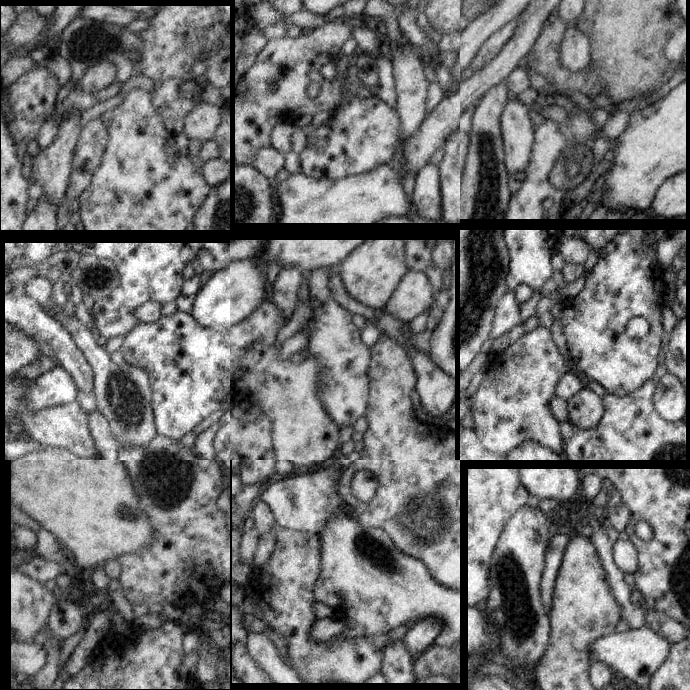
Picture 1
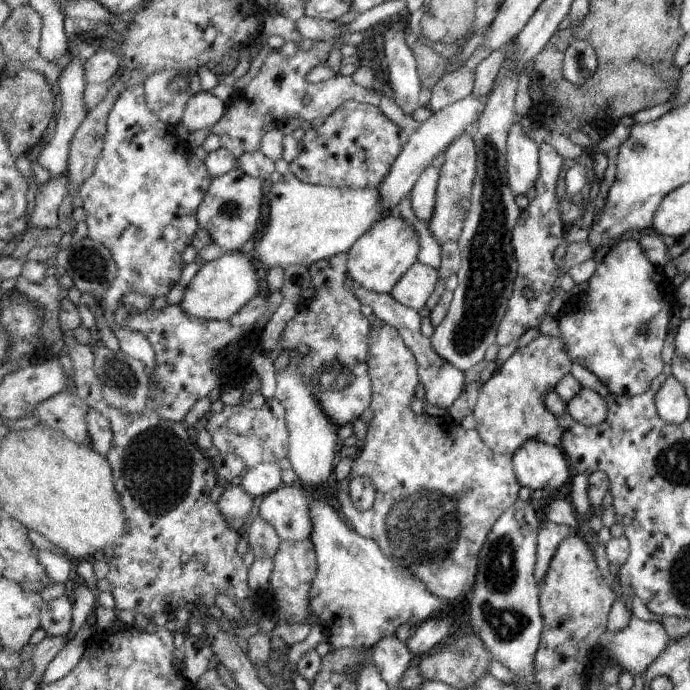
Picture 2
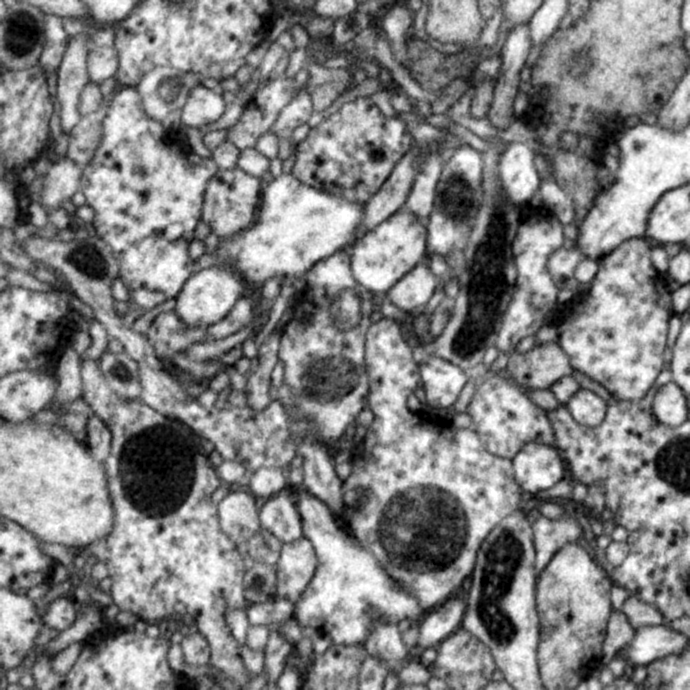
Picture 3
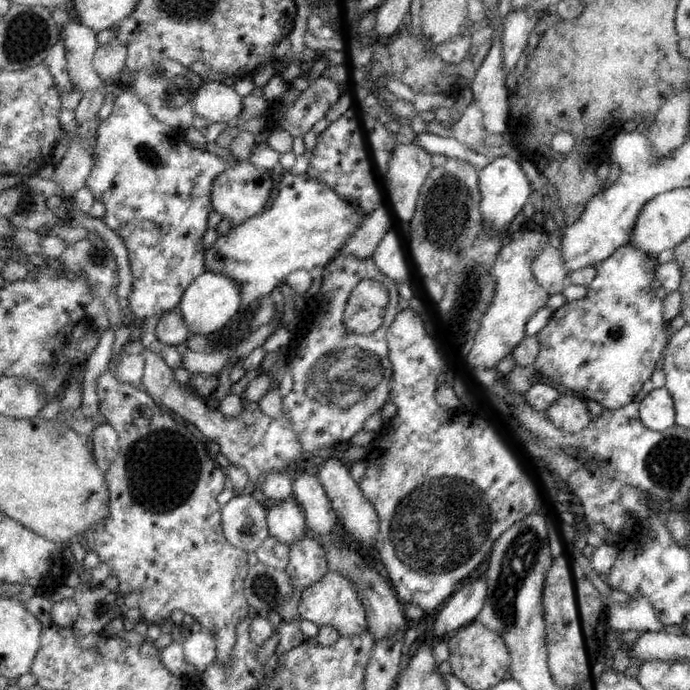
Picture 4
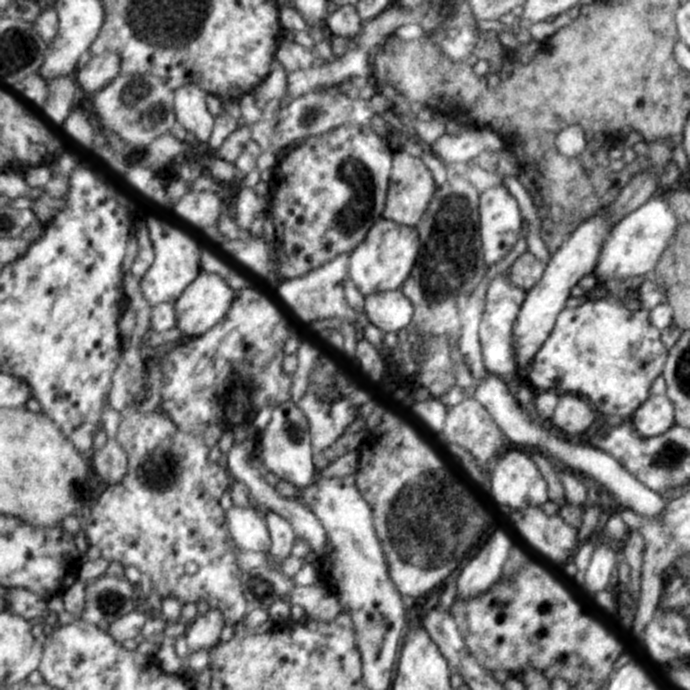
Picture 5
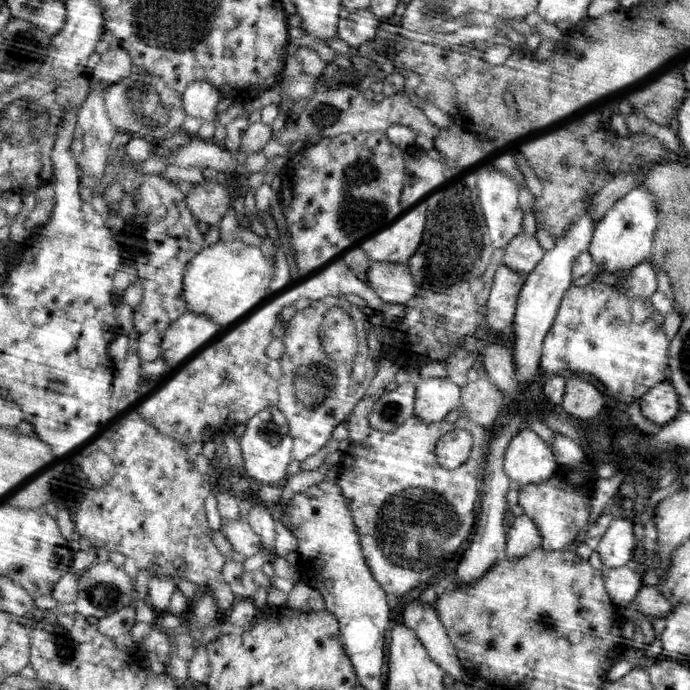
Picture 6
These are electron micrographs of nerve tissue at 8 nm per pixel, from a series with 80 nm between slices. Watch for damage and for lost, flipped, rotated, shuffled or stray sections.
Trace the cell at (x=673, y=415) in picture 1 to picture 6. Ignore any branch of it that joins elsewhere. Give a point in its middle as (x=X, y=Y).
(x=660, y=405)

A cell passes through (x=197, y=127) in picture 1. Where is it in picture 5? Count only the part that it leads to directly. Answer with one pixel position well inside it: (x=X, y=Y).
(x=191, y=102)

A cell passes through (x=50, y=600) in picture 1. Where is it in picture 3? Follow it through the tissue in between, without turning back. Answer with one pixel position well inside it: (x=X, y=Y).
(x=13, y=626)

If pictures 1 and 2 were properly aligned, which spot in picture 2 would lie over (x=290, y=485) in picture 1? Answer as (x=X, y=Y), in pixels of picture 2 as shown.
(x=289, y=492)

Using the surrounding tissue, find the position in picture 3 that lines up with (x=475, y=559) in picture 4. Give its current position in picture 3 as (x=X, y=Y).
(x=460, y=565)

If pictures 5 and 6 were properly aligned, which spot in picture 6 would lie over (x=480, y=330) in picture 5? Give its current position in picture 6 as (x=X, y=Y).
(x=490, y=306)

